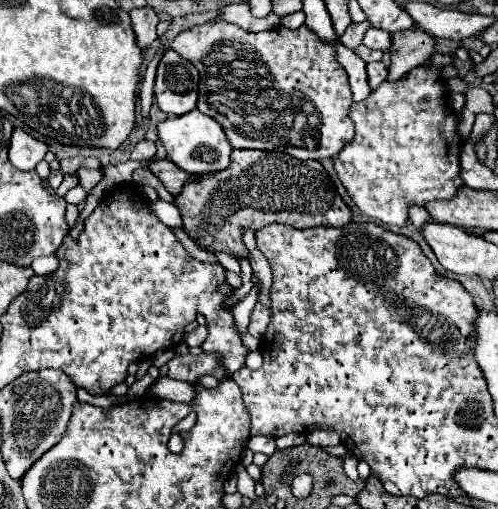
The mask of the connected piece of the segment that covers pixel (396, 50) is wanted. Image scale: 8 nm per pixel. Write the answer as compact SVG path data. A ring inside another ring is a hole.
M419 28L395 32L391 36L391 66L387 80L397 80L405 72L421 66L435 52L435 40Z

